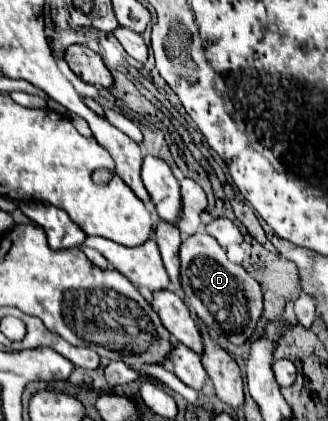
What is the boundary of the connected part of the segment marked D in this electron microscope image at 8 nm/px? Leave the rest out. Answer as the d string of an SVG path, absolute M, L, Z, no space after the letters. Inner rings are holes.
M217 218L211 224L207 224L207 232L197 232L193 236L187 236L181 244L181 232L167 222L159 222L155 238L173 288L181 290L181 282L183 282L183 300L187 302L191 314L199 316L207 324L207 312L211 312L215 322L221 324L223 332L233 344L245 344L257 332L255 328L263 310L263 296L259 284L241 266L233 264L227 258L225 250L221 248L227 244L243 242L243 234L239 226L229 218ZM179 246L181 246L181 266L179 266Z

